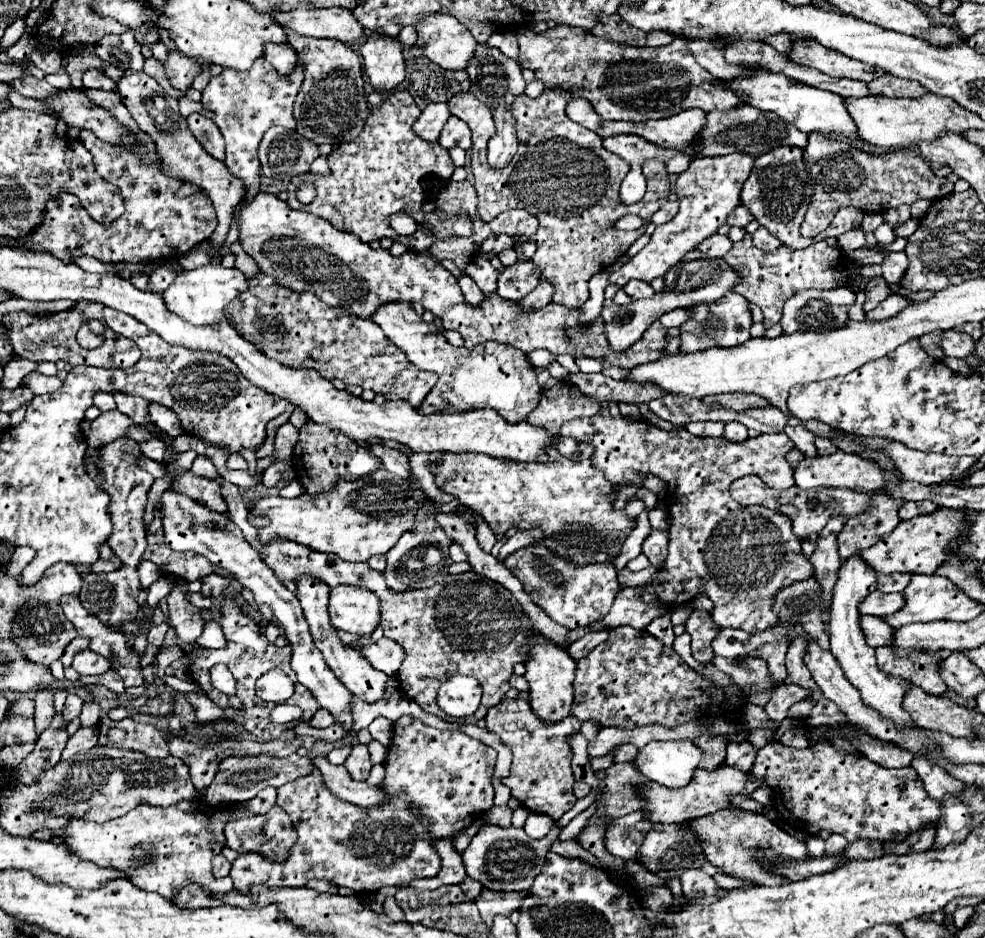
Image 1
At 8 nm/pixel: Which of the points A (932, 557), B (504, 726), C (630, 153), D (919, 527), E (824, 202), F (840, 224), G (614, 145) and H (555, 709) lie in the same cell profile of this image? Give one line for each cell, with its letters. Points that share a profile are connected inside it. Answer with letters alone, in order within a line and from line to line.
A D
B
C G
E
F
H

